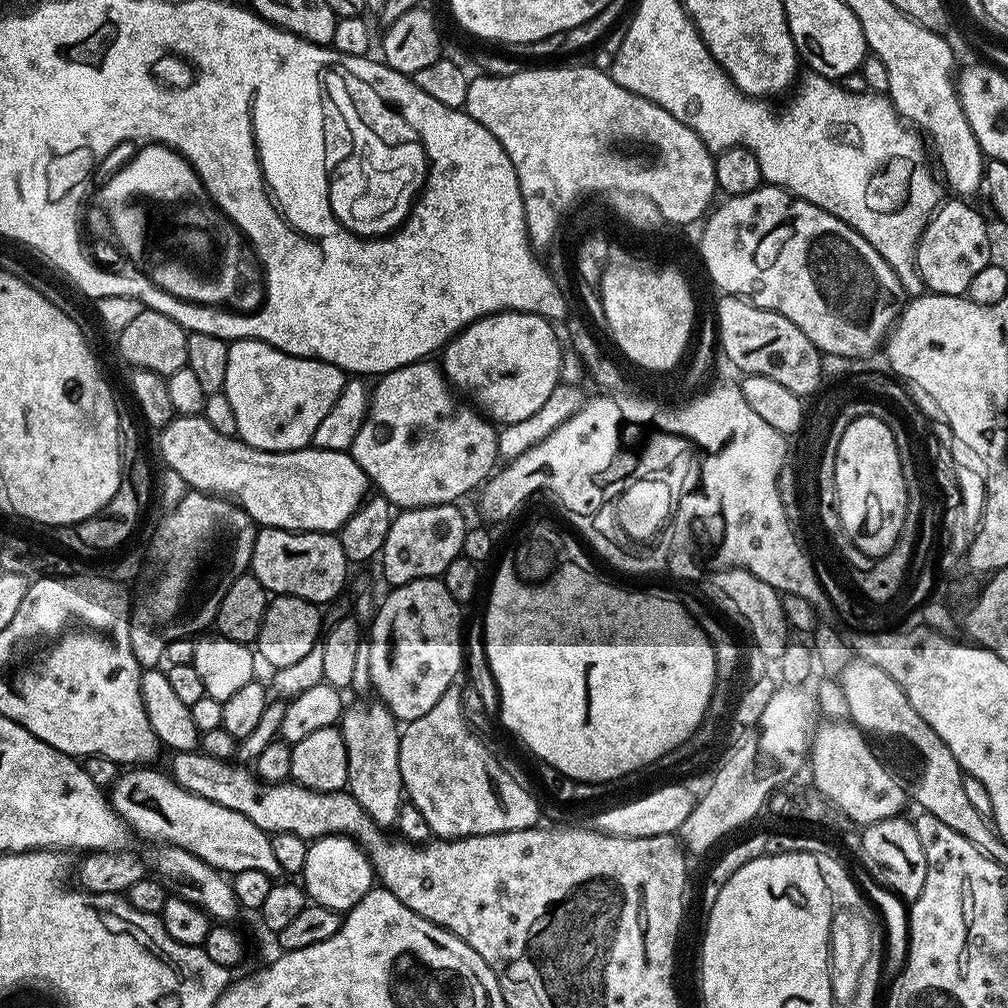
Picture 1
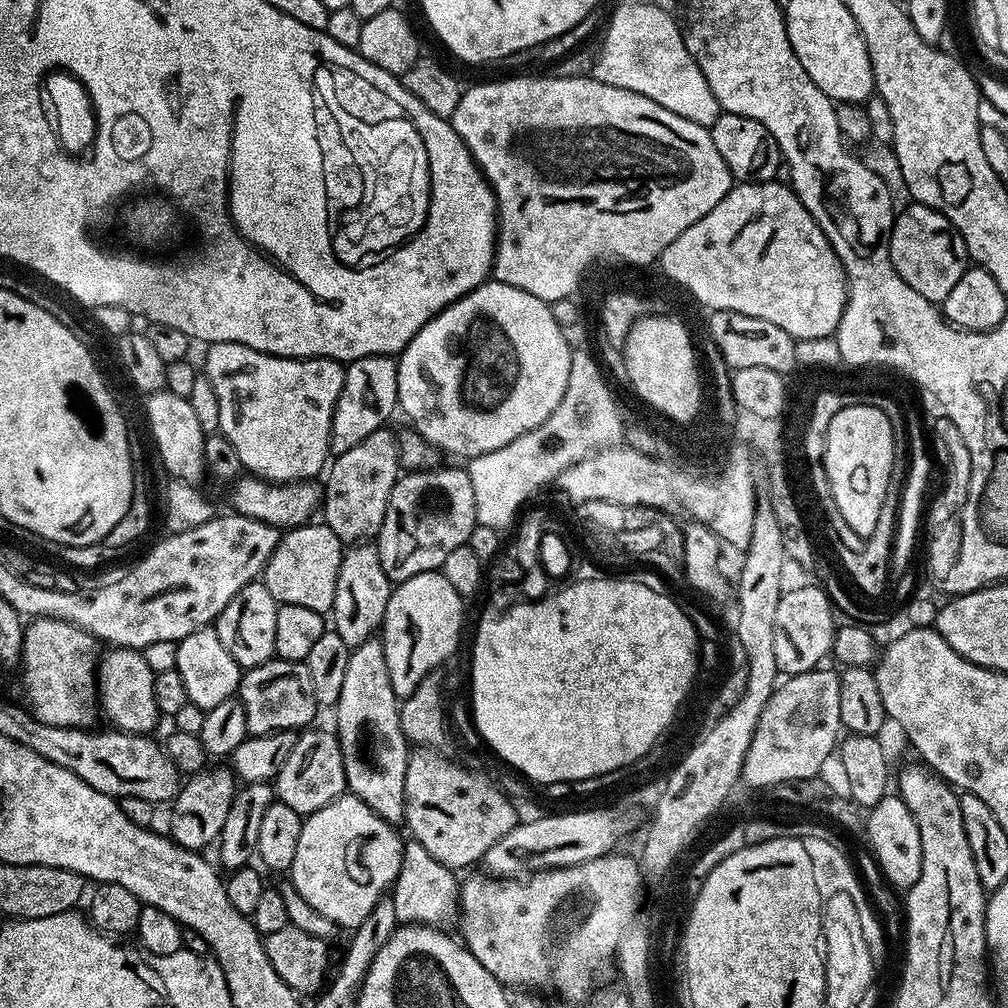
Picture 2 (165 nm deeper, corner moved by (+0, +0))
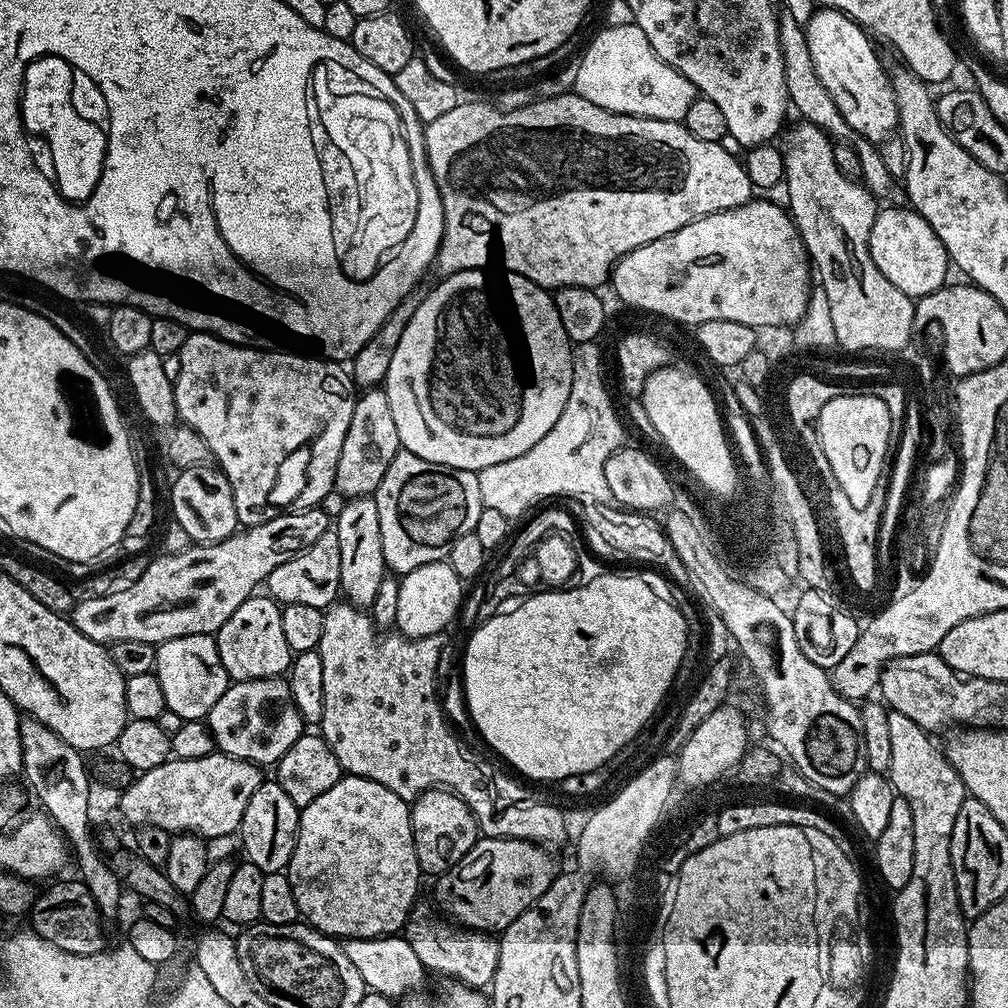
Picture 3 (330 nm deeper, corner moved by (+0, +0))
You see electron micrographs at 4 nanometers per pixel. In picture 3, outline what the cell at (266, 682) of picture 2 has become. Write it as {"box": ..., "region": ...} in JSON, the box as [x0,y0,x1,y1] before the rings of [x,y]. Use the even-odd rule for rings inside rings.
{"box":[206,677,304,766],"region":[[[281,677],[231,683],[209,710],[206,723],[217,751],[261,766],[275,765],[304,732],[288,683]]]}

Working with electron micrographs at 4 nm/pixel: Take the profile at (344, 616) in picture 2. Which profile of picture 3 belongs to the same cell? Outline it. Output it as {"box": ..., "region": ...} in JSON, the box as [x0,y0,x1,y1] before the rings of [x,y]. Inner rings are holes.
{"box":[334,496,386,610],"region":[[[372,496],[349,499],[337,516],[334,516],[334,531],[338,534],[338,547],[342,553],[342,578],[340,591],[347,603],[361,610],[371,609],[374,594],[386,575],[382,554],[382,530],[378,526],[378,506]]]}

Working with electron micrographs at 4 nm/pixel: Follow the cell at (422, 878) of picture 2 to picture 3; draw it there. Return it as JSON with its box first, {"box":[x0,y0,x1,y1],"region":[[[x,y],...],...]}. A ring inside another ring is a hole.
{"box":[402,908,499,989],"region":[[[419,908],[411,913],[408,923],[402,929],[404,939],[410,942],[414,954],[418,954],[418,962],[422,962],[429,973],[437,972],[440,978],[457,980],[468,988],[487,989],[498,970],[499,939],[471,928],[457,926],[447,919],[439,920],[426,909]]]}

